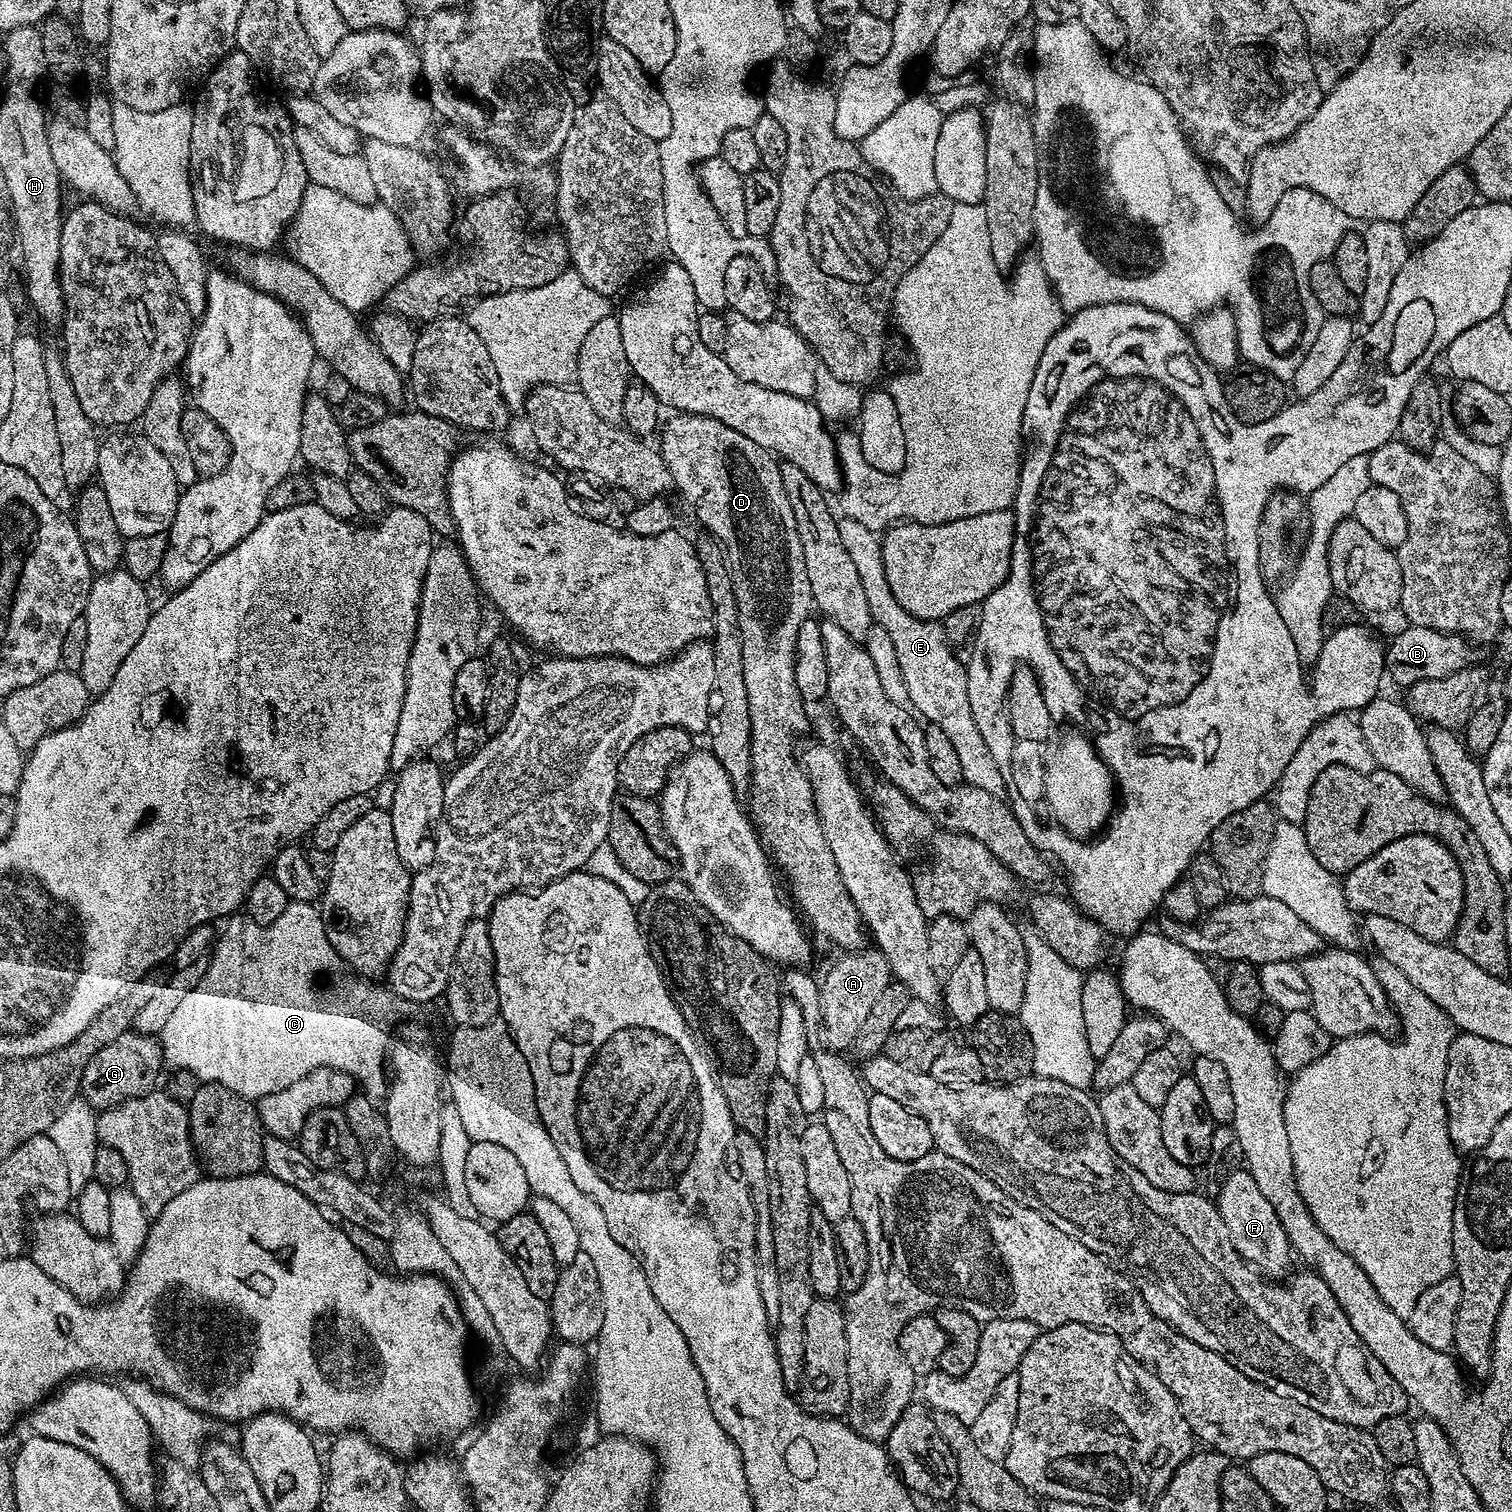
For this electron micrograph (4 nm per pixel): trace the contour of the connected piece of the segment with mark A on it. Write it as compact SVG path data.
M875 946L845 953L827 972L820 985L821 1034L824 1034L825 1047L829 1051L844 1052L853 1047L863 1022L873 1009L874 1001L886 990L893 979L889 962Z

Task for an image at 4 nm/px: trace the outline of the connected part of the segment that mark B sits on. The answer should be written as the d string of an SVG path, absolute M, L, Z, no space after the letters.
M1417 624L1404 626L1404 629L1393 638L1387 641L1386 651L1384 654L1384 663L1386 665L1387 675L1392 676L1392 680L1396 684L1404 684L1403 686L1411 686L1422 682L1423 680L1433 680L1434 678L1446 678L1452 672L1461 672L1463 668L1475 665L1476 652L1471 643L1462 636L1456 636L1452 632L1439 632L1433 628L1423 628Z

